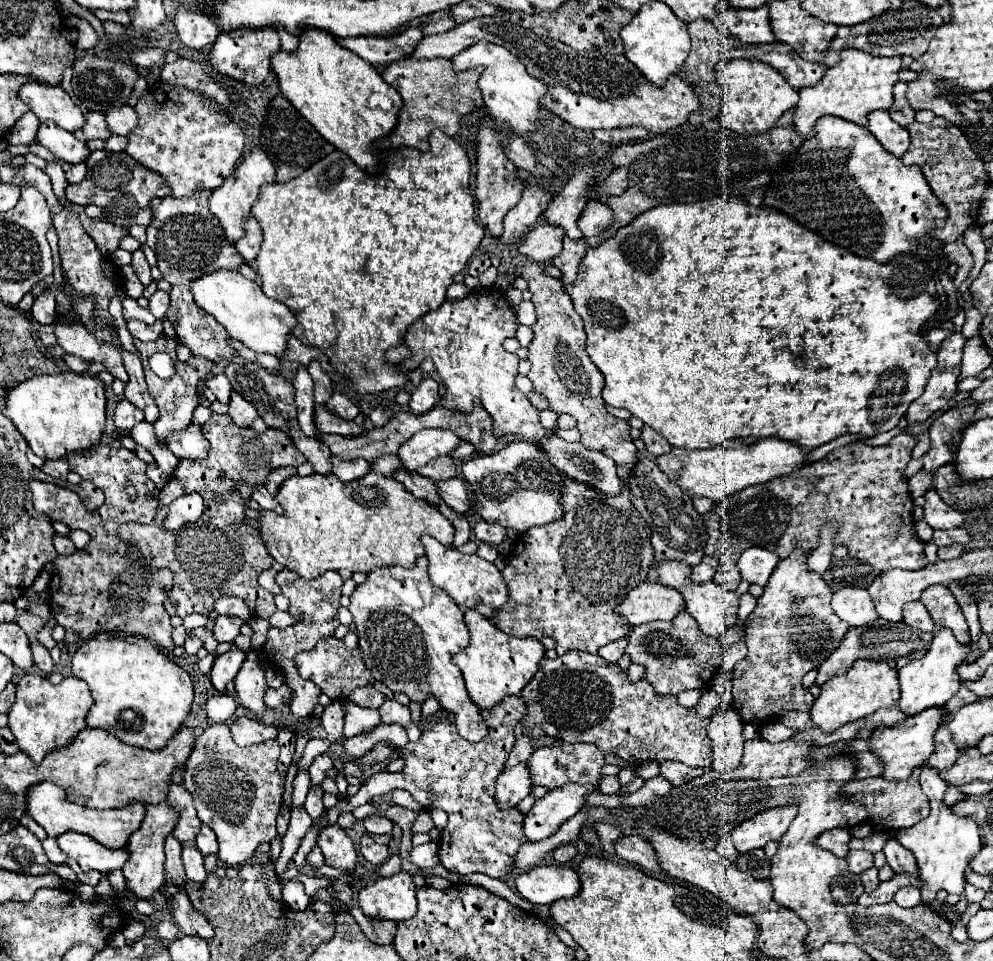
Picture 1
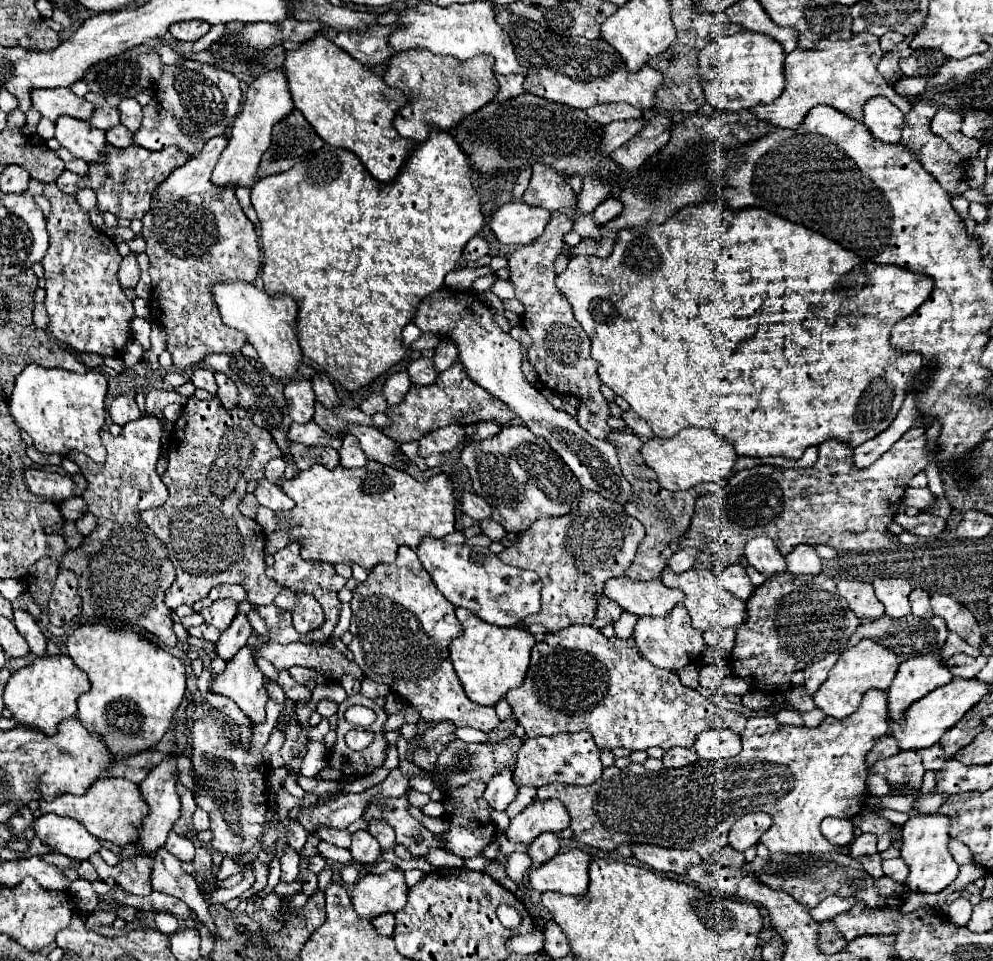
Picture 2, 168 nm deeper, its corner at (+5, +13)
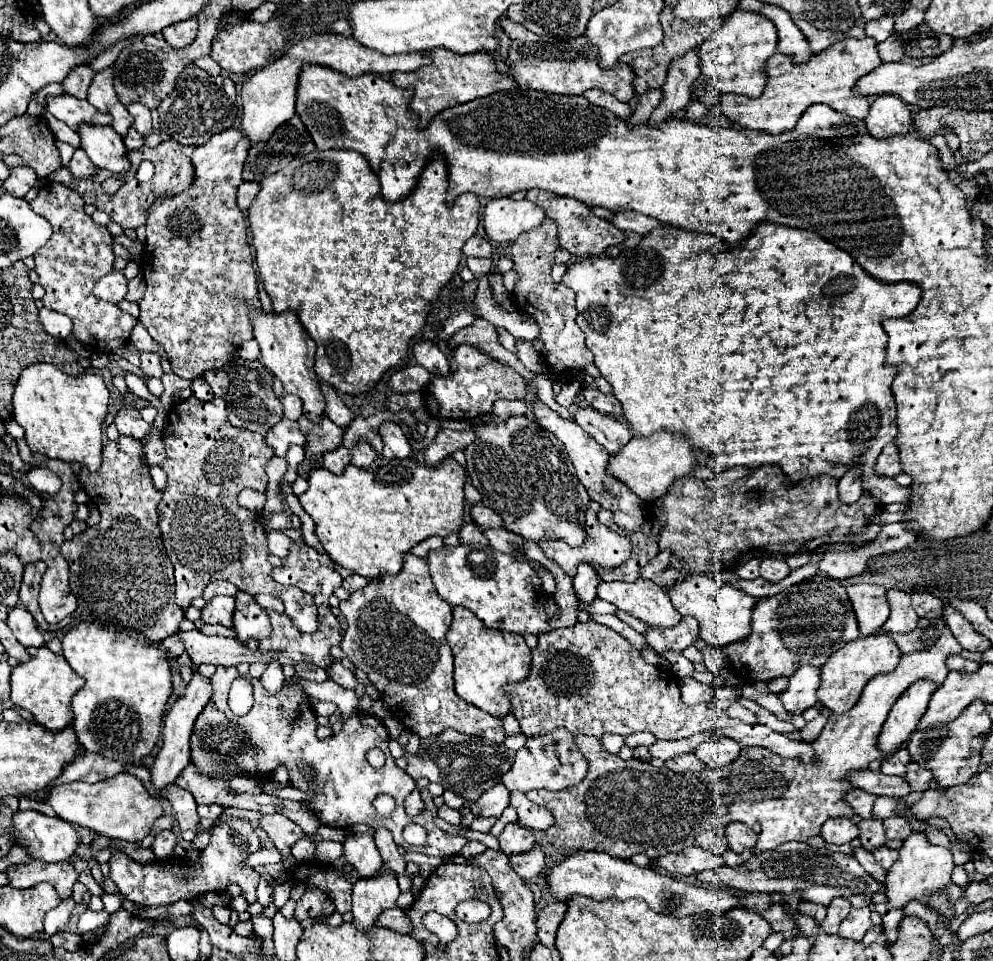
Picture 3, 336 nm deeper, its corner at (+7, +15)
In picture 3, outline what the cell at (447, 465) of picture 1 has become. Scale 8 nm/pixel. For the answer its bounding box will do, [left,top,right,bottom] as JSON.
[378,423,414,459]

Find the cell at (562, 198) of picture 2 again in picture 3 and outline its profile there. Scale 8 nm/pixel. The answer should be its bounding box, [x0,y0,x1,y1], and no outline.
[526,189,624,259]

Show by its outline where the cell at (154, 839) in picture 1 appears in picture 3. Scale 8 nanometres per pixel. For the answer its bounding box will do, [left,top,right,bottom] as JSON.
[150,673,212,789]

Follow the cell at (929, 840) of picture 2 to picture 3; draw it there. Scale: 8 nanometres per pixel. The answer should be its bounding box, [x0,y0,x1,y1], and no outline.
[878,831,954,941]

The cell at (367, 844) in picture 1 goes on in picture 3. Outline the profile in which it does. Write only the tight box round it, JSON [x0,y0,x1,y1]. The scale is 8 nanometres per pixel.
[344,833,382,877]

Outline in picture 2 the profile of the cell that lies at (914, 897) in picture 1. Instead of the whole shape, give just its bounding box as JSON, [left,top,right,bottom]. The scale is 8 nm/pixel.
[882,857,908,883]

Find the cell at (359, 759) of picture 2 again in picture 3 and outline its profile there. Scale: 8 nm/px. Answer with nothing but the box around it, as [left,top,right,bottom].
[192,667,468,857]

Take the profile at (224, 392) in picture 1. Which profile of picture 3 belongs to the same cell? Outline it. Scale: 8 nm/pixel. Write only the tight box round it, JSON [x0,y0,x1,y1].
[192,377,214,401]

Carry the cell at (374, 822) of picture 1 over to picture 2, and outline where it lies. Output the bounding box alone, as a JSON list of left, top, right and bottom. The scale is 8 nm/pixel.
[368,821,396,851]

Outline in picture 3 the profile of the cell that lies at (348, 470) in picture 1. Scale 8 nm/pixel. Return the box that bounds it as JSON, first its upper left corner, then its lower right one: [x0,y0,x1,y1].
[350,441,378,467]

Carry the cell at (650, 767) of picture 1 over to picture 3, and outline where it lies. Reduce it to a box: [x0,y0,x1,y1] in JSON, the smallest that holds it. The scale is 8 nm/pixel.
[650,733,720,761]

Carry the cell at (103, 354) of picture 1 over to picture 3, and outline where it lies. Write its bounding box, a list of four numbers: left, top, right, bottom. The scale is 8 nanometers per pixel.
[30,181,138,351]

